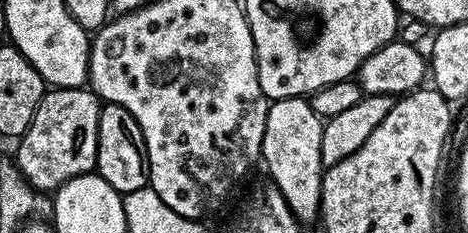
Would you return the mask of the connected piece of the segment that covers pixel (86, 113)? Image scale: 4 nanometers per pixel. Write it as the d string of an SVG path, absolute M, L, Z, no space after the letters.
M89 88L47 89L36 116L32 116L32 124L17 143L16 163L27 184L41 192L54 192L68 180L89 174L97 167L99 109L100 99Z

